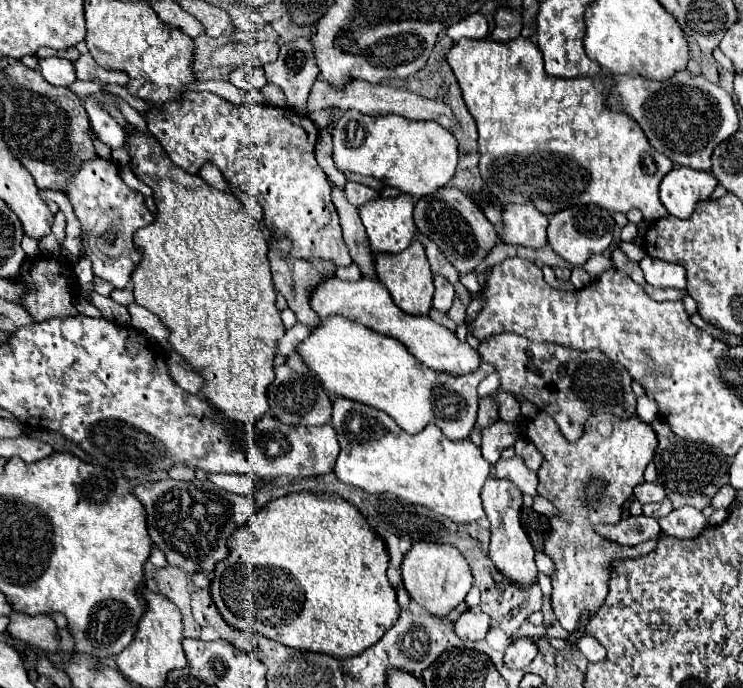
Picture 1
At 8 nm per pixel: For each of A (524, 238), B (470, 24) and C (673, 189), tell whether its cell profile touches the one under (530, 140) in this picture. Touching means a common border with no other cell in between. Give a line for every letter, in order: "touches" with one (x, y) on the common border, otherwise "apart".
A: touches (534, 207)
B: touches (470, 38)
C: touches (659, 195)

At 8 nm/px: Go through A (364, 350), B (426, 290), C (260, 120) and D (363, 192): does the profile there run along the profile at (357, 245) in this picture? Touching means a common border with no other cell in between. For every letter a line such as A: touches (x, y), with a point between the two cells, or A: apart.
A: apart
B: touches (374, 267)
C: touches (339, 223)
D: touches (348, 200)

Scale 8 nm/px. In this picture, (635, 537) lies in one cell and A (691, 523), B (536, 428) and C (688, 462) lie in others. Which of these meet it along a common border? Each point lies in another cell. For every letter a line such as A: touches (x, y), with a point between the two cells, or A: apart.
A: touches (659, 525)
B: touches (618, 542)
C: apart

